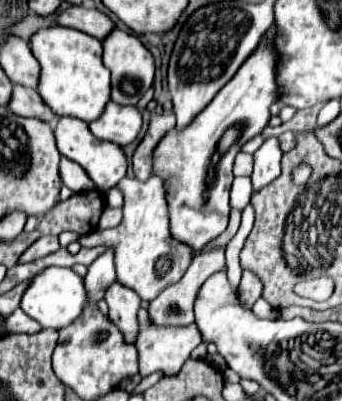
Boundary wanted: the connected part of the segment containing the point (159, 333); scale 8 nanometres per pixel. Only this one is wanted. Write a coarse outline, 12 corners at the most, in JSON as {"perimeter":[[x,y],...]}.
{"perimeter":[[138,311],[140,377],[178,375],[202,343],[194,323],[154,327]]}

